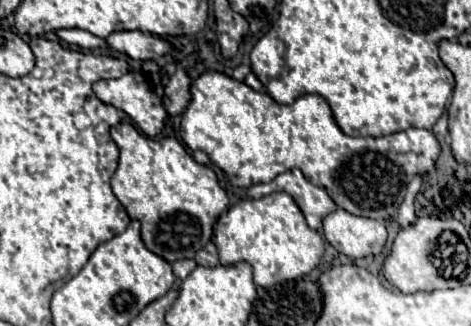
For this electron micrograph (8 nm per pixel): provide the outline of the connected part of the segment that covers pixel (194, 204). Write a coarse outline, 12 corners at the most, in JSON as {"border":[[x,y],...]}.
{"border":[[111,127],[111,189],[145,247],[193,259],[229,205],[173,137]]}

